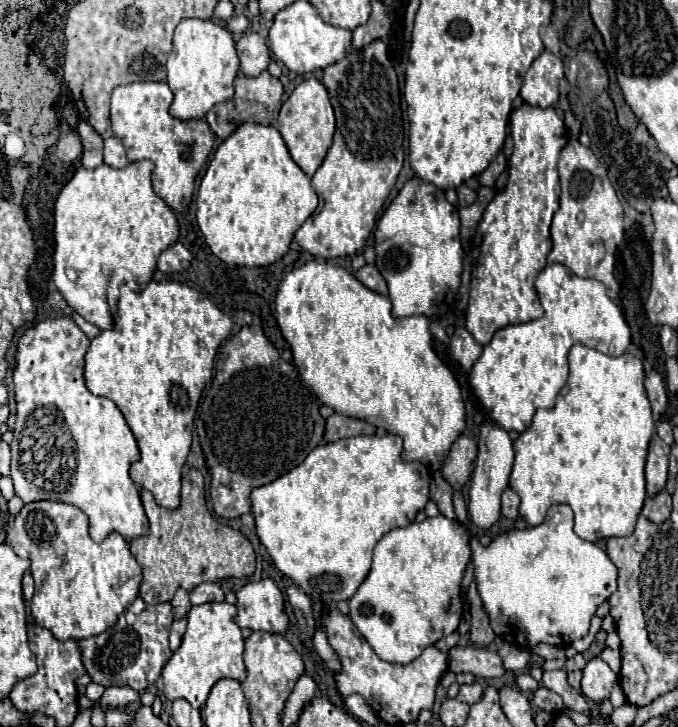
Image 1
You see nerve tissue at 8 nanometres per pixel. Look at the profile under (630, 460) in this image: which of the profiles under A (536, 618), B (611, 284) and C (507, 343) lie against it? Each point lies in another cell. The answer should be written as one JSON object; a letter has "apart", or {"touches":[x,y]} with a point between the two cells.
{"A":{"touches":[573,522]},"B":"apart","C":{"touches":[567,377]}}

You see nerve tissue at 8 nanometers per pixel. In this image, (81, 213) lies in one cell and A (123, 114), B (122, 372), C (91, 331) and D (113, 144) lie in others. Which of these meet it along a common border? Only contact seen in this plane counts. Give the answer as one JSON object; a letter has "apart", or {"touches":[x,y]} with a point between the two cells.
{"A":{"touches":[151,183]},"B":{"touches":[118,298]},"C":{"touches":[86,319]},"D":{"touches":[116,167]}}

